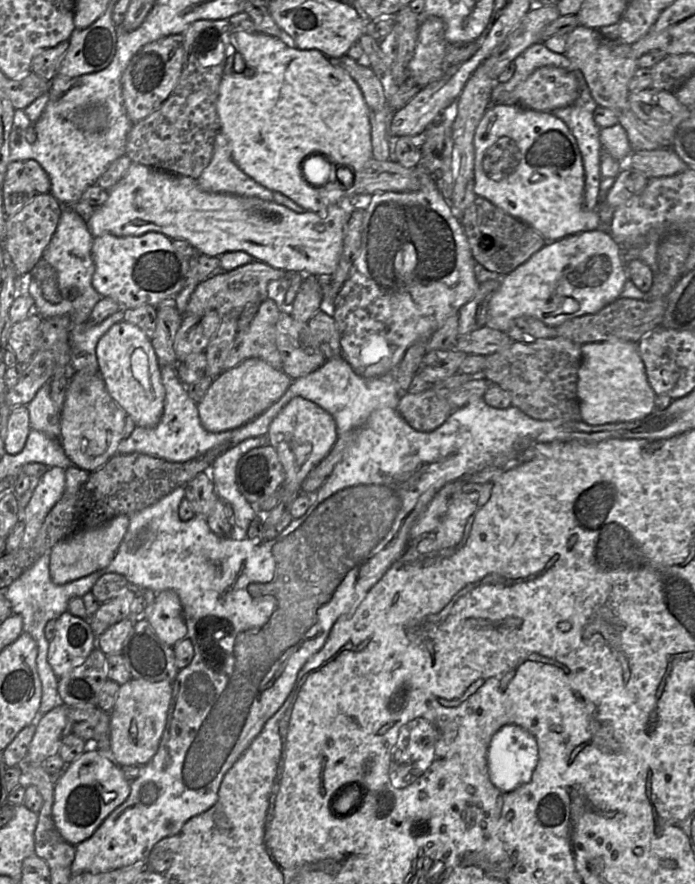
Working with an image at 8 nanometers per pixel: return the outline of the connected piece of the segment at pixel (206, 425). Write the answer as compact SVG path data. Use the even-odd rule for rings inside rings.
M249 358L224 370L216 377L202 400L198 414L202 427L211 433L222 433L242 427L276 403L286 392L292 379L259 358Z

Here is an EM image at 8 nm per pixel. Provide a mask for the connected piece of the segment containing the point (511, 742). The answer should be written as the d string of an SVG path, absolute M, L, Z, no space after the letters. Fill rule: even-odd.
M506 724L490 738L487 746L487 772L491 783L498 789L508 790L511 783L531 780L539 761L539 747L535 736L517 724Z

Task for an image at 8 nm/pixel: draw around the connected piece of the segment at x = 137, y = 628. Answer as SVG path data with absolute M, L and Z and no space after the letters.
M147 619L134 622L121 654L132 679L169 681L173 688L179 672L173 648L158 638Z

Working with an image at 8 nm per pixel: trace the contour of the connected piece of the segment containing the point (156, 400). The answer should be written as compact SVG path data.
M115 323L96 346L98 373L112 399L130 416L136 426L155 427L163 414L165 388L151 339L136 325Z

